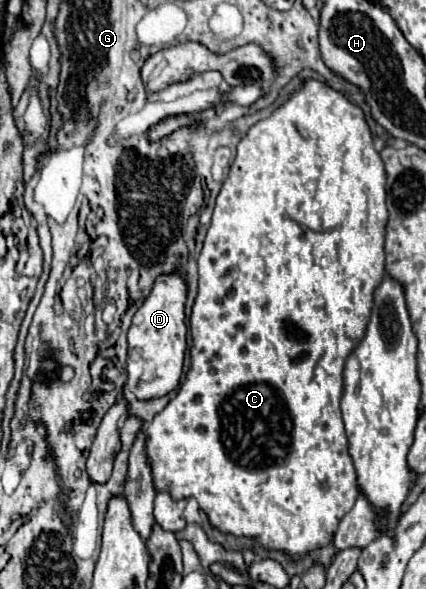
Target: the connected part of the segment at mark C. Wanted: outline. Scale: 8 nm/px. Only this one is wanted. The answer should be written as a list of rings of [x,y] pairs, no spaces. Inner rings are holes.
[[[306,79],[270,117],[252,125],[238,143],[236,159],[228,179],[216,199],[212,225],[206,233],[204,247],[198,255],[198,295],[190,313],[190,371],[176,397],[160,411],[152,423],[144,427],[144,453],[152,471],[152,483],[158,493],[170,493],[172,499],[194,497],[210,517],[210,523],[224,533],[254,537],[264,549],[282,549],[290,555],[302,555],[330,543],[340,519],[354,507],[358,497],[356,471],[348,453],[348,439],[340,409],[342,397],[342,359],[346,351],[362,339],[366,315],[374,305],[374,287],[384,277],[384,235],[388,223],[386,209],[386,173],[374,137],[366,123],[364,111],[350,103],[342,93],[334,91],[318,79]]]

